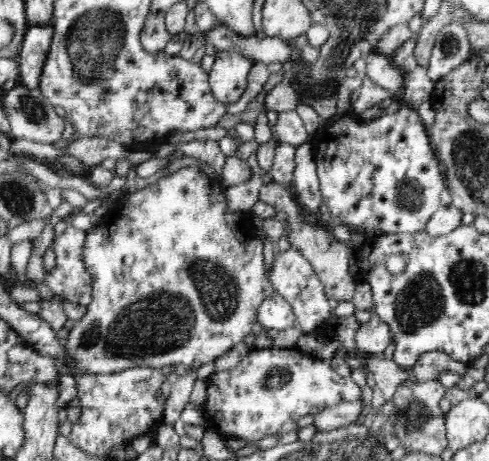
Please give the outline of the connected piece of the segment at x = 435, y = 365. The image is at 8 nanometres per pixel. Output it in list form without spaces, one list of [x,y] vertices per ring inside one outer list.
[[[427,351],[427,353],[419,355],[412,367],[411,374],[413,374],[415,381],[424,382],[428,379],[439,379],[441,371],[464,375],[468,366],[469,364],[451,359],[451,356],[443,351]]]

